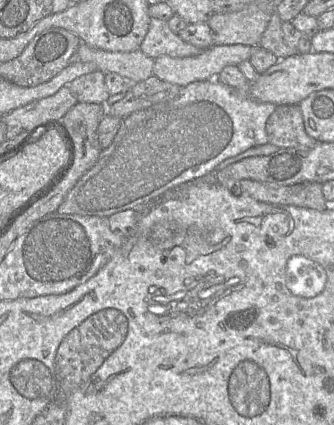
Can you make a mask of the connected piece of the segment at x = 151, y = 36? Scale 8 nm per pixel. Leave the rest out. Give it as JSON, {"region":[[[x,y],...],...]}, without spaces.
{"region":[[[150,18],[149,29],[140,49],[152,59],[160,56],[192,57],[205,50],[183,41],[178,34],[170,30],[167,21],[157,18]]]}

